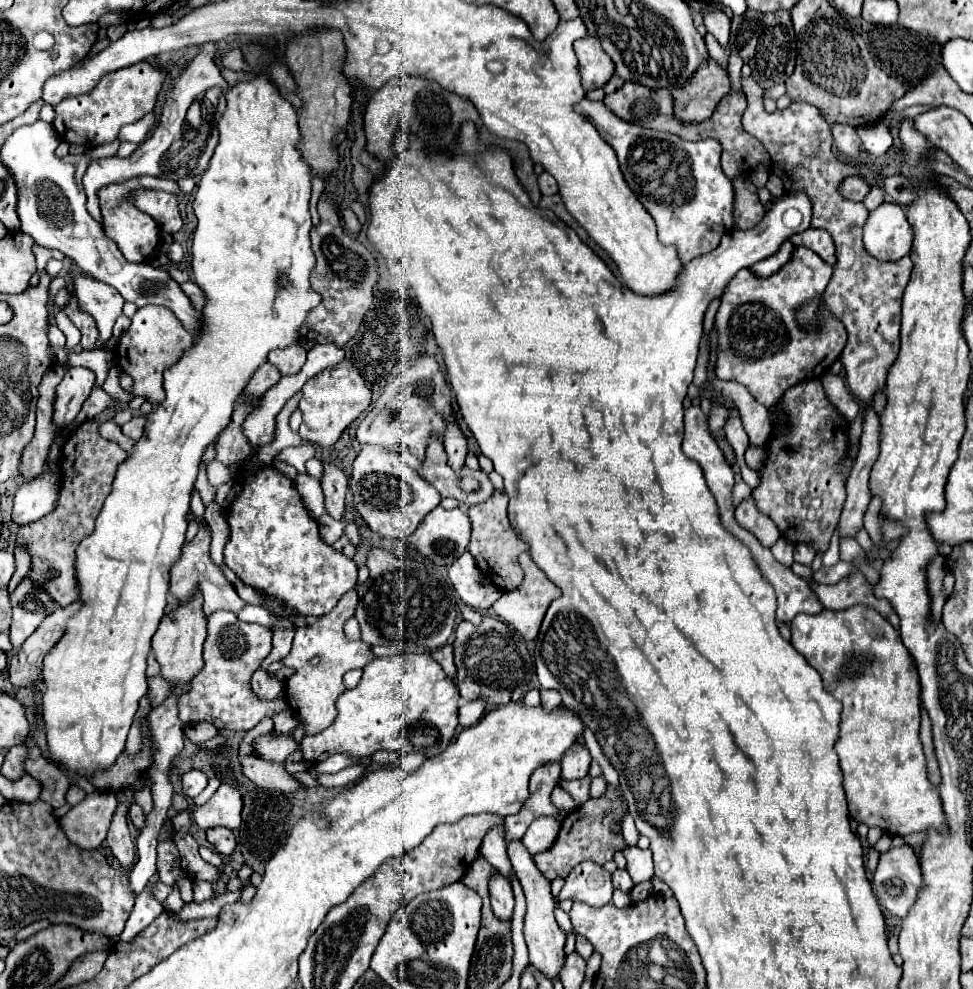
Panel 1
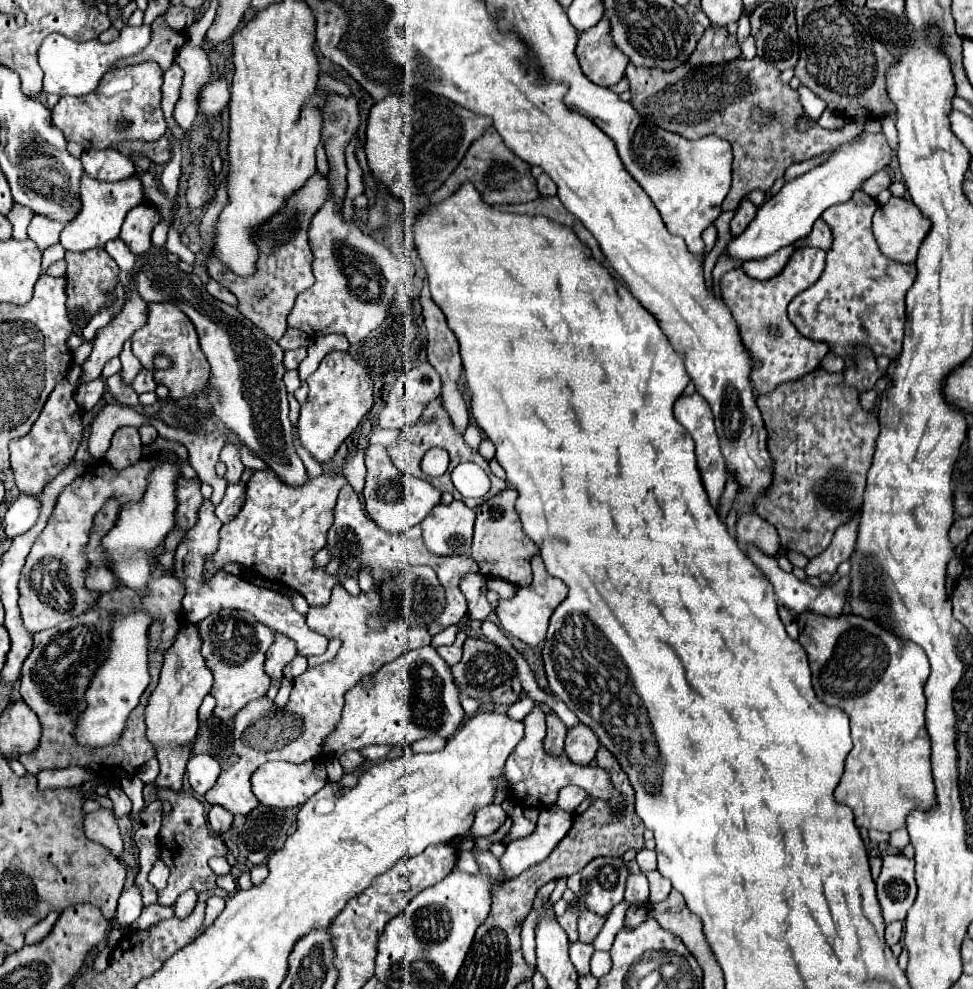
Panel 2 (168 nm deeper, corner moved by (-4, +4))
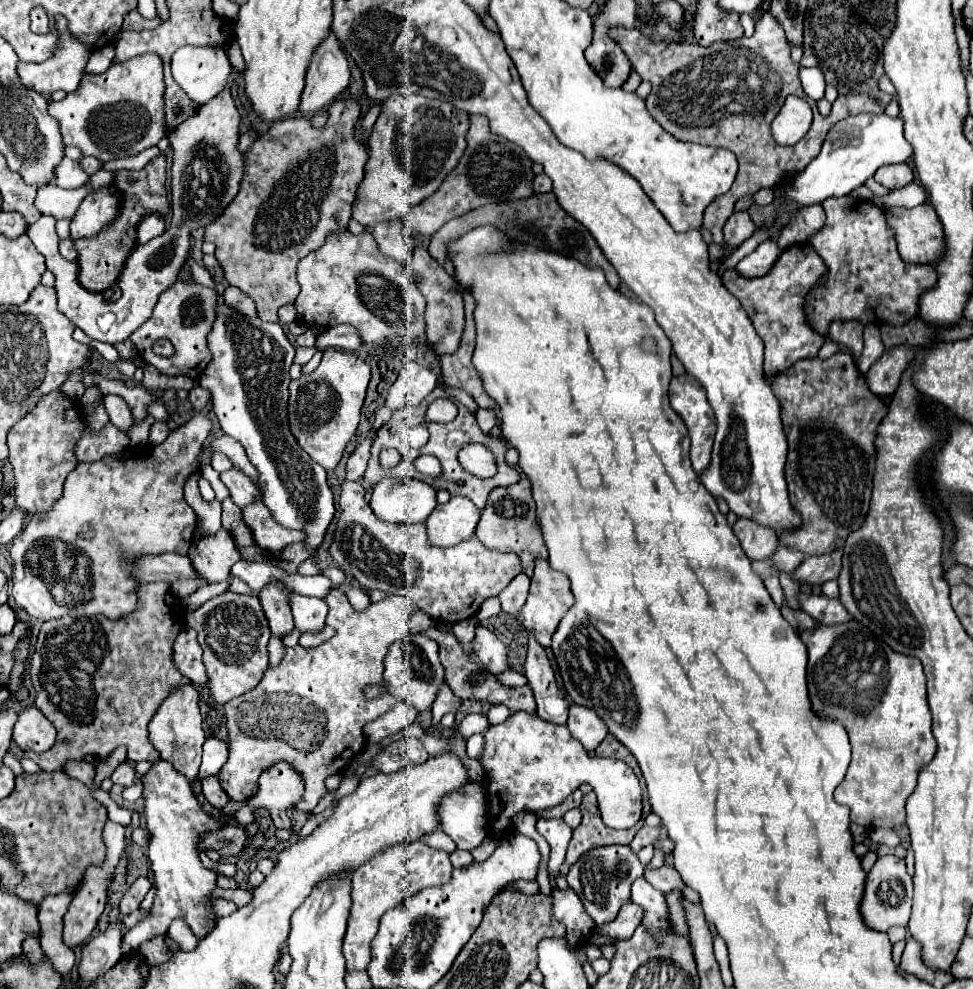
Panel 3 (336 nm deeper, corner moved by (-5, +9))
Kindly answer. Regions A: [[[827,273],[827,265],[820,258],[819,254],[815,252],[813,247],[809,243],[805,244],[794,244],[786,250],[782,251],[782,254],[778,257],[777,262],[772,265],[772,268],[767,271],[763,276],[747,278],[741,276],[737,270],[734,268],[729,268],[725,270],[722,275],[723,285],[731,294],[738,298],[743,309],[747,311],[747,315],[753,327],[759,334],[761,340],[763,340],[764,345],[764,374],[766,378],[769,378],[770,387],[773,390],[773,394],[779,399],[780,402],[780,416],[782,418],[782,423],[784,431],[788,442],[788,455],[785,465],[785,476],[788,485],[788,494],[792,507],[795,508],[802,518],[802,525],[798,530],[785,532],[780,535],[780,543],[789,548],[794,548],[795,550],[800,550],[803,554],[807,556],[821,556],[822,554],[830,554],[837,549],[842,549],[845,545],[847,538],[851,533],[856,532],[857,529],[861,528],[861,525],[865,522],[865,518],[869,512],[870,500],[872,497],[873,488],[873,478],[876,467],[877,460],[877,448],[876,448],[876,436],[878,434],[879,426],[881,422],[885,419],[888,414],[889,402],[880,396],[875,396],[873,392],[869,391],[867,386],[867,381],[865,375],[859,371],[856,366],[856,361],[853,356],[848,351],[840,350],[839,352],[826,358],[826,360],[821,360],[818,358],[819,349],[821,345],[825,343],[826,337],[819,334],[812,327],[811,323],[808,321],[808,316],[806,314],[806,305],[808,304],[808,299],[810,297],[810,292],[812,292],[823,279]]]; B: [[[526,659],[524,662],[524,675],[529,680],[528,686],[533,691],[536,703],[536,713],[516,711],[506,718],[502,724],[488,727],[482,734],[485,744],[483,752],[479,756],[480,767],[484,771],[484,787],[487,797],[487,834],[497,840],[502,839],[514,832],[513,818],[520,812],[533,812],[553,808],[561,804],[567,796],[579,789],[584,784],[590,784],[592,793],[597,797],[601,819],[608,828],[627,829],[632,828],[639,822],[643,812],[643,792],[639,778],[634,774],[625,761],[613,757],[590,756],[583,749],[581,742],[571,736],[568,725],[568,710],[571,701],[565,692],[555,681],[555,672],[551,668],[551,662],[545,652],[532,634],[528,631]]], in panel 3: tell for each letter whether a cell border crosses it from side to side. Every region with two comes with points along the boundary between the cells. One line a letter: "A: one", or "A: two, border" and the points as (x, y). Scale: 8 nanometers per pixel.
A: two, border (817, 357), (798, 359), (783, 371), (769, 378)
B: two, border (535, 713), (549, 722), (565, 725)

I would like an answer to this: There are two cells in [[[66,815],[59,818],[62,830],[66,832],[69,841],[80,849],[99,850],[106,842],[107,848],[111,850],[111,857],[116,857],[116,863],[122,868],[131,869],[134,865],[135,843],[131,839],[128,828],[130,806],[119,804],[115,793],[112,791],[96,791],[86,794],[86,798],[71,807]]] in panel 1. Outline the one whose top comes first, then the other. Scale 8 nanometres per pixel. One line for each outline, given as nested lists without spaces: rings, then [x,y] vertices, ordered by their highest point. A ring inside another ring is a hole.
[[[96,791],[72,806],[59,818],[69,841],[80,849],[99,850],[110,828],[112,815],[119,801],[112,791]]]
[[[118,804],[112,819],[107,839],[105,840],[107,848],[111,850],[111,857],[116,857],[116,863],[122,868],[131,869],[134,865],[135,843],[131,839],[128,828],[130,806],[126,804]]]

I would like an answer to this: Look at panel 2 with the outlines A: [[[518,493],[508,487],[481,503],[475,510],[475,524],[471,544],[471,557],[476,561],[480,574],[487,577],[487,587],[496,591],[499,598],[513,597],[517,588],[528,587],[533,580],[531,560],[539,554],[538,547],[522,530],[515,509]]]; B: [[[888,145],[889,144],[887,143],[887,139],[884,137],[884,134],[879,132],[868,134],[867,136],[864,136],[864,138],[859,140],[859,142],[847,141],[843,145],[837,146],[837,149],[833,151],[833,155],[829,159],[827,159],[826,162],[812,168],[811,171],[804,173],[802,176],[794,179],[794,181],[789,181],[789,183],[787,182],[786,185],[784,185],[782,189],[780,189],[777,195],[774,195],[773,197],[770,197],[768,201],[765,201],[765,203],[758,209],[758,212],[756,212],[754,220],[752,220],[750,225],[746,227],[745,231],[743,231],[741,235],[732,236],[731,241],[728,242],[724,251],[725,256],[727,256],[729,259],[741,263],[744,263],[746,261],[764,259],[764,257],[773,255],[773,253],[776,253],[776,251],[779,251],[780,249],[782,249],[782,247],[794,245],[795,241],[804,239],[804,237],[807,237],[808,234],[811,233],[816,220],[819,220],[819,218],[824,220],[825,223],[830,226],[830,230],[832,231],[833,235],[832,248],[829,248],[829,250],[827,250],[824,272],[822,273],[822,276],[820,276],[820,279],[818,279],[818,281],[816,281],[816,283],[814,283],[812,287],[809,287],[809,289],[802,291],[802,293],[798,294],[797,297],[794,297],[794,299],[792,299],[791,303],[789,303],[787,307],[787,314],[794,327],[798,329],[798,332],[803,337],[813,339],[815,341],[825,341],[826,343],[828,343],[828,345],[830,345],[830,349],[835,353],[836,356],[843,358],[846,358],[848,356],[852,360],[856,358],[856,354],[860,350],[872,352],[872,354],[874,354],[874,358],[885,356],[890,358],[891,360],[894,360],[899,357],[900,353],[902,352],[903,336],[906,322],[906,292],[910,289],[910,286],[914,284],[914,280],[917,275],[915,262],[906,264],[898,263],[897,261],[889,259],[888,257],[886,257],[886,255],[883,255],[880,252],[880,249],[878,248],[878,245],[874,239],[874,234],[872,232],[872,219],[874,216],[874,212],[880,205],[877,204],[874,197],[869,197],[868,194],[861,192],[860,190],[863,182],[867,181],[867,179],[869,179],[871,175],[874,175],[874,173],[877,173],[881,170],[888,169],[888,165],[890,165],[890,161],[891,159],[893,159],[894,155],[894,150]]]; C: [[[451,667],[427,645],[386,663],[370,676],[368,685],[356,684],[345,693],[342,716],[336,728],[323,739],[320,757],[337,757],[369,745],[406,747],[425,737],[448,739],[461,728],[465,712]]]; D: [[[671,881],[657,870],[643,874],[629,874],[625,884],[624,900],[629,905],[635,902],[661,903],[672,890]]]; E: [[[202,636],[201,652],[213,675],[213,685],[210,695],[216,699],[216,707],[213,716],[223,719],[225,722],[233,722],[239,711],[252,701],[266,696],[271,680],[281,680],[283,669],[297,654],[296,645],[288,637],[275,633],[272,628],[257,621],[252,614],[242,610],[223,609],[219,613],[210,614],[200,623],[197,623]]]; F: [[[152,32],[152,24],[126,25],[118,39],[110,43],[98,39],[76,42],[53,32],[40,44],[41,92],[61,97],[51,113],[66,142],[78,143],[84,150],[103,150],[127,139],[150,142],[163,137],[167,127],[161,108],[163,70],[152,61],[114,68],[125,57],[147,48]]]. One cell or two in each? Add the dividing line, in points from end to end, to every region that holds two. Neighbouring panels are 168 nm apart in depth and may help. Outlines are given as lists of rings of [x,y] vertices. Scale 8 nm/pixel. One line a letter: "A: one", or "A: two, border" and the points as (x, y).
A: two, border (487, 578), (499, 577), (517, 587)
B: two, border (859, 190), (857, 189), (844, 202), (833, 204), (821, 217)
C: one
D: two, border (645, 874), (648, 881), (648, 902)
E: two, border (275, 633), (272, 643), (265, 652), (262, 666), (263, 671), (271, 679)
F: two, border (113, 68), (100, 79), (93, 92), (81, 96), (64, 95), (61, 98)

